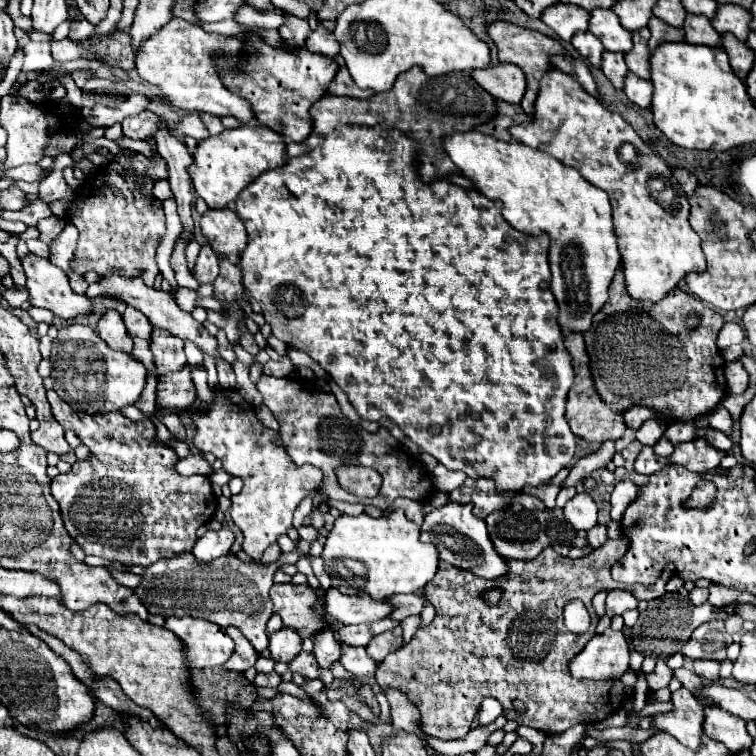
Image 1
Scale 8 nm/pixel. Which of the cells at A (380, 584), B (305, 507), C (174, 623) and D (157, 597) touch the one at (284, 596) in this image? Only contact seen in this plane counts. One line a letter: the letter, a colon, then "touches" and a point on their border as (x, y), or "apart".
A: apart
B: apart
C: apart
D: touches (271, 598)

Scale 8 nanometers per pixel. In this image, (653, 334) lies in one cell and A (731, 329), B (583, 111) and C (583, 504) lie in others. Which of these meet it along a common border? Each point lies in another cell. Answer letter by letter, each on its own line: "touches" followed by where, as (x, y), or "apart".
A: touches (717, 336)
B: touches (637, 299)
C: apart

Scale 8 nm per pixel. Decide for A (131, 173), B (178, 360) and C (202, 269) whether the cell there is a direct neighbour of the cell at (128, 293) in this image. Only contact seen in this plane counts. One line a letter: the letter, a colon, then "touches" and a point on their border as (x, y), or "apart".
A: touches (129, 278)
B: touches (169, 333)
C: apart

